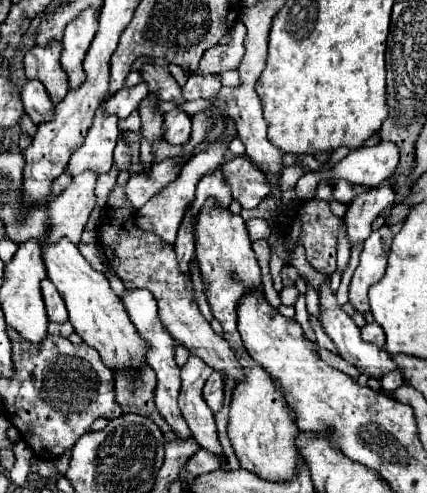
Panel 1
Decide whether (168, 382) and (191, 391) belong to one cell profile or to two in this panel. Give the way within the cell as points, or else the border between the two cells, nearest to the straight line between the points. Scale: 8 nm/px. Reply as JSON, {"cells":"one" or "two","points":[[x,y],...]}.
{"cells":"two","points":[[181,368],[181,391],[178,397],[178,403],[182,415],[184,416],[184,419],[186,420],[188,427],[190,428],[193,438]]}

